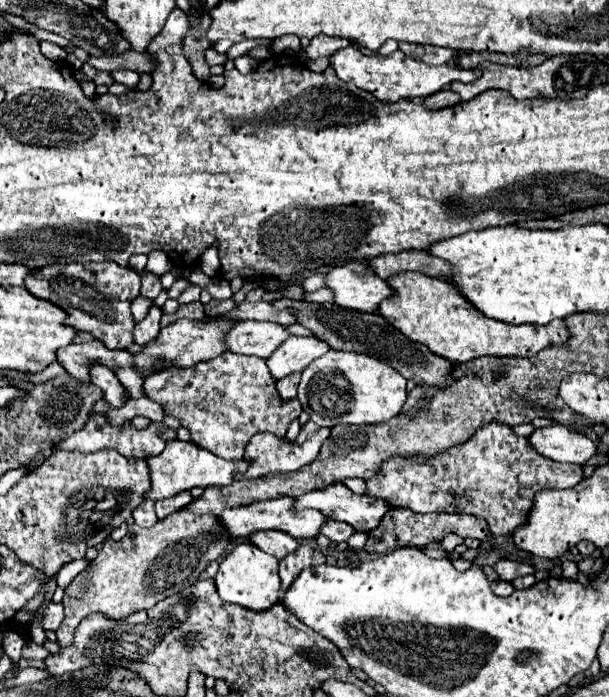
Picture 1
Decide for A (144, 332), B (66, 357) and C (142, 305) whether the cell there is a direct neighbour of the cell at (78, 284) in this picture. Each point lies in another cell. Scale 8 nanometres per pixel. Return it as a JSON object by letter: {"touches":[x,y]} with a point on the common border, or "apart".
{"A":{"touches":[132,332]},"B":{"touches":[109,347]},"C":{"touches":[130,308]}}

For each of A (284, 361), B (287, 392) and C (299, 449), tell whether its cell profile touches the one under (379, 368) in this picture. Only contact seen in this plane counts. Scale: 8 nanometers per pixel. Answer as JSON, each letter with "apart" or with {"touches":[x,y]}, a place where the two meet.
{"A":{"touches":[312,361]},"B":{"touches":[297,385]},"C":{"touches":[319,425]}}

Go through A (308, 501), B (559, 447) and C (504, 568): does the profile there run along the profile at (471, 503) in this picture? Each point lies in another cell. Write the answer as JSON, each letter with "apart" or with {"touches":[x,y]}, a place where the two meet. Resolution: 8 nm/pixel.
{"A":{"touches":[380,498]},"B":{"touches":[550,457]},"C":"apart"}

